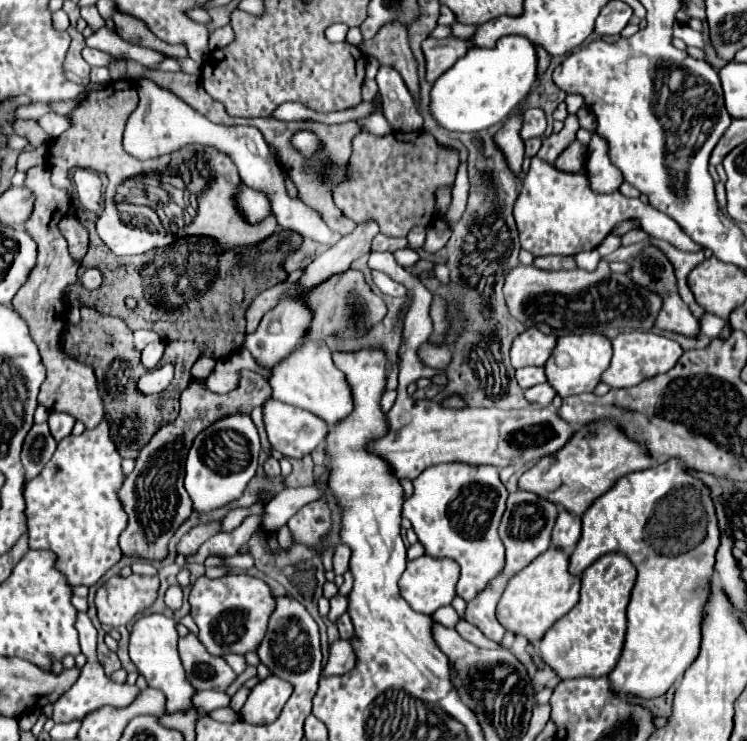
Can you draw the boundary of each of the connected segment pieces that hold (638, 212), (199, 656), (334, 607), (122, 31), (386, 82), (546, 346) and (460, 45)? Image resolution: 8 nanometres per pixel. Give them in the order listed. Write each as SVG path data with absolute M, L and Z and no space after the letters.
M539 157L531 159L531 167L523 179L513 215L519 229L521 249L533 255L575 255L581 251L591 251L613 231L615 225L629 219L639 219L649 235L665 239L683 251L701 249L671 217L653 209L651 205L645 205L639 199L627 199L619 191L611 195L593 193L585 171L563 173Z
M193 633L179 639L179 655L185 673L197 691L227 691L227 687L237 679L233 669L221 657L213 657Z
M335 595L335 597L331 597L331 611L329 611L329 619L331 621L335 621L341 613L345 613L347 611L347 597L345 595Z
M117 11L113 15L113 22L119 29L119 35L125 41L133 43L133 45L141 45L141 47L149 47L149 49L155 49L155 51L163 51L163 53L167 53L171 57L187 57L185 45L181 45L181 43L169 45L169 43L157 39L153 35L153 31L147 29L147 25L141 19Z
M381 65L377 73L377 85L383 115L393 131L419 131L423 125L423 117L417 113L415 101L401 75L393 67Z
M533 327L525 329L513 339L513 345L509 351L511 365L515 369L527 367L527 365L543 367L555 347L555 339L557 339L555 335L545 335Z
M425 39L421 43L425 63L427 63L427 83L435 83L437 77L441 77L459 57L463 57L469 51L469 41L463 39Z

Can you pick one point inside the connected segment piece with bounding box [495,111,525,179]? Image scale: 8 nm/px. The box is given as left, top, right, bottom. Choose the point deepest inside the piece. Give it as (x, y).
(507, 139)

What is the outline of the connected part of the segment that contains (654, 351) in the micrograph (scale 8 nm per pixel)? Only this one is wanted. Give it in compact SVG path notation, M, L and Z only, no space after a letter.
M625 331L613 339L613 359L601 379L613 389L633 387L649 377L669 371L679 361L681 355L683 355L681 345L669 337L663 337L653 331Z

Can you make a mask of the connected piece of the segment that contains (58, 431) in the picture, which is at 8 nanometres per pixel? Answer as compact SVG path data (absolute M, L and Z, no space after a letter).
M53 411L49 415L49 429L51 429L51 435L53 439L59 443L63 437L67 437L75 425L75 419L69 415L69 413L59 413L59 411Z

